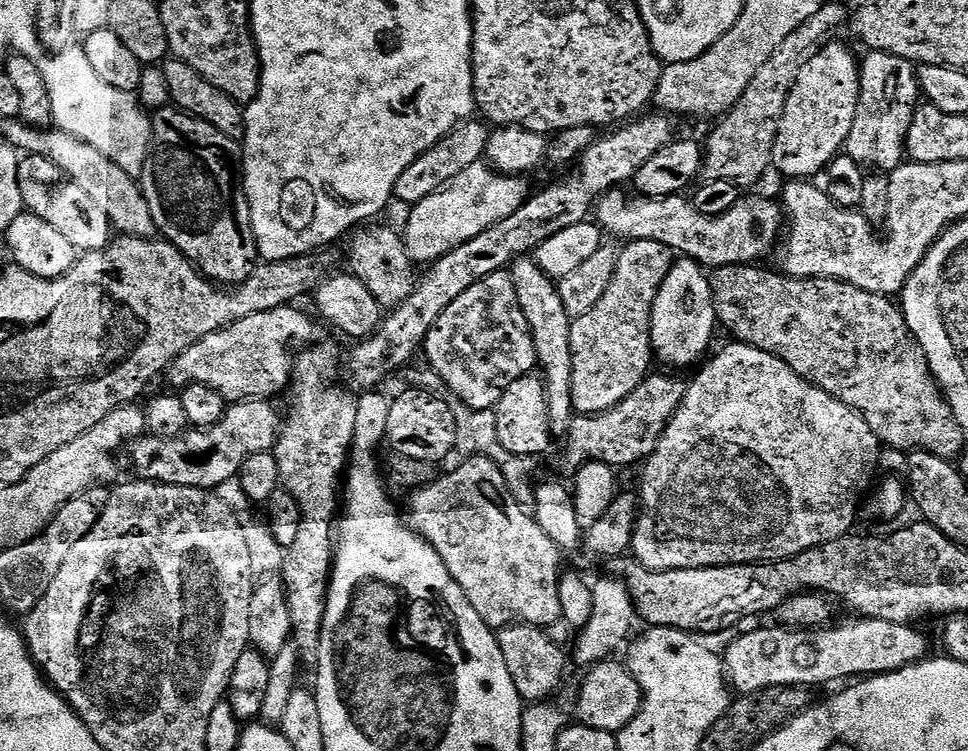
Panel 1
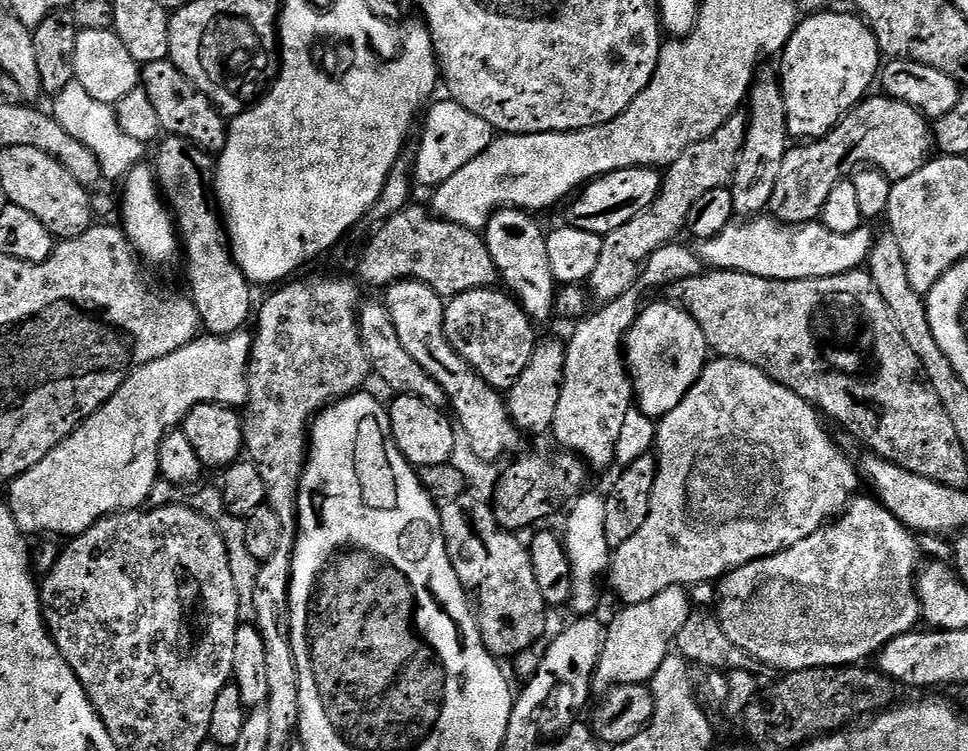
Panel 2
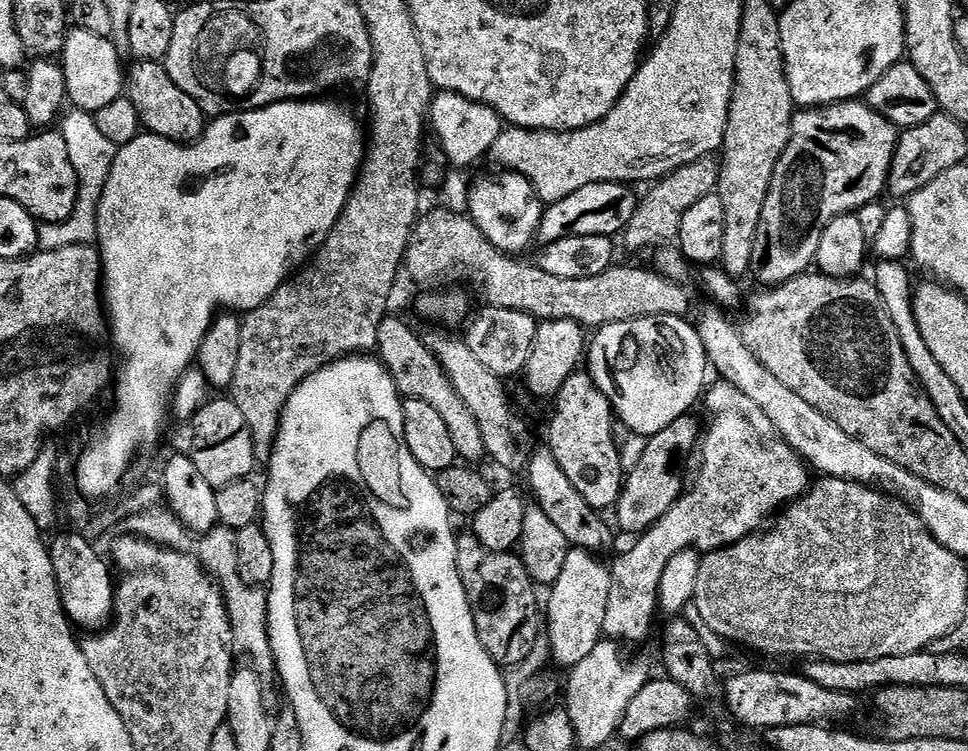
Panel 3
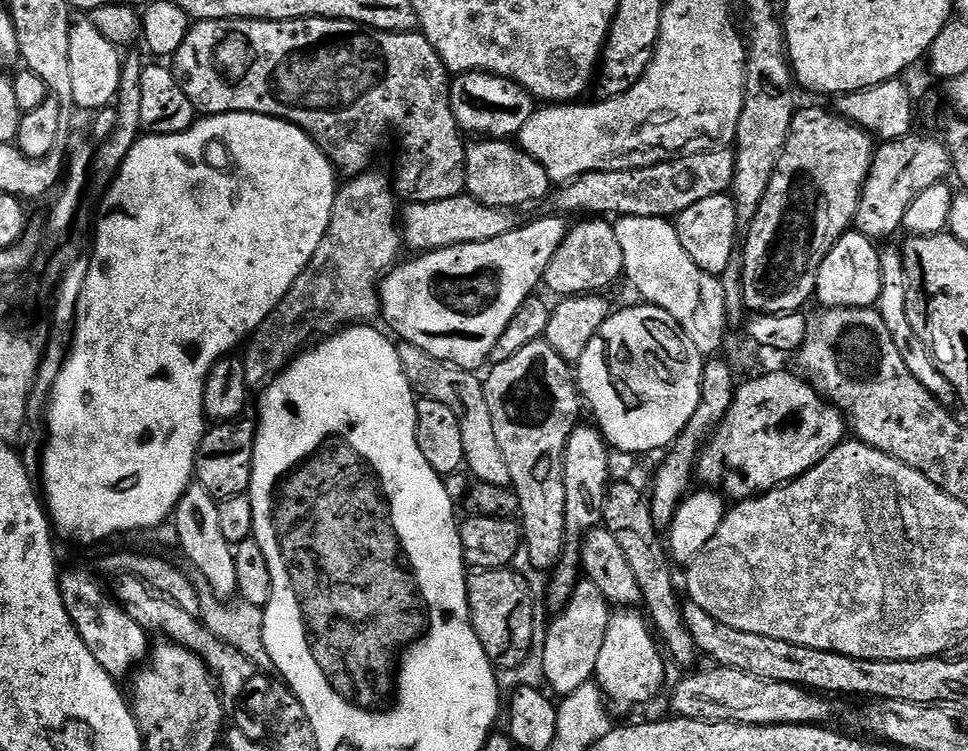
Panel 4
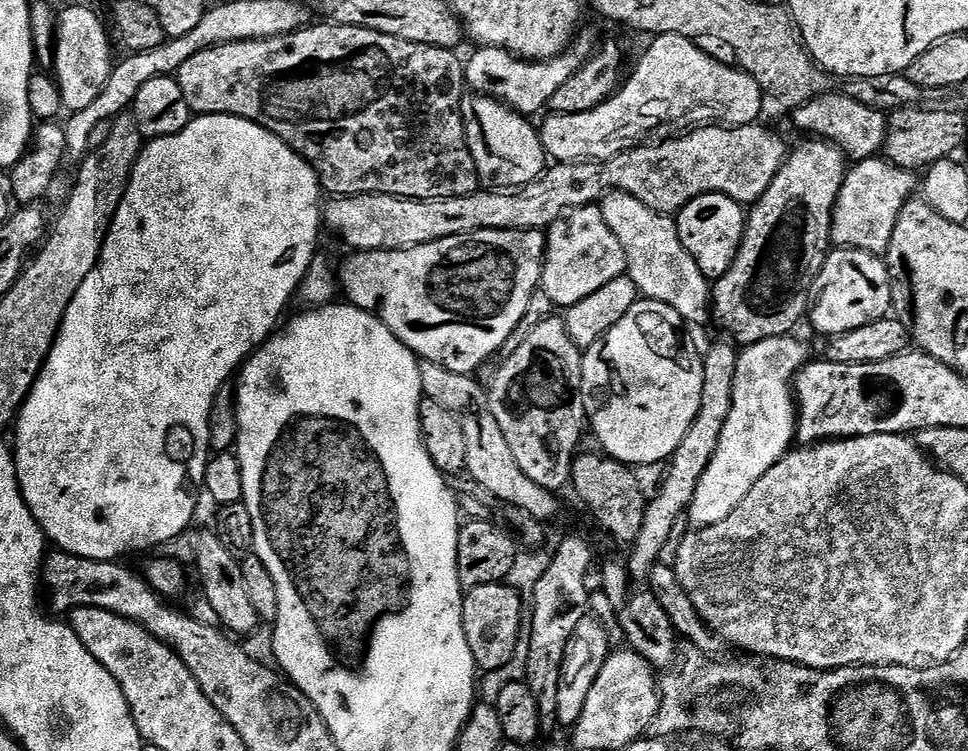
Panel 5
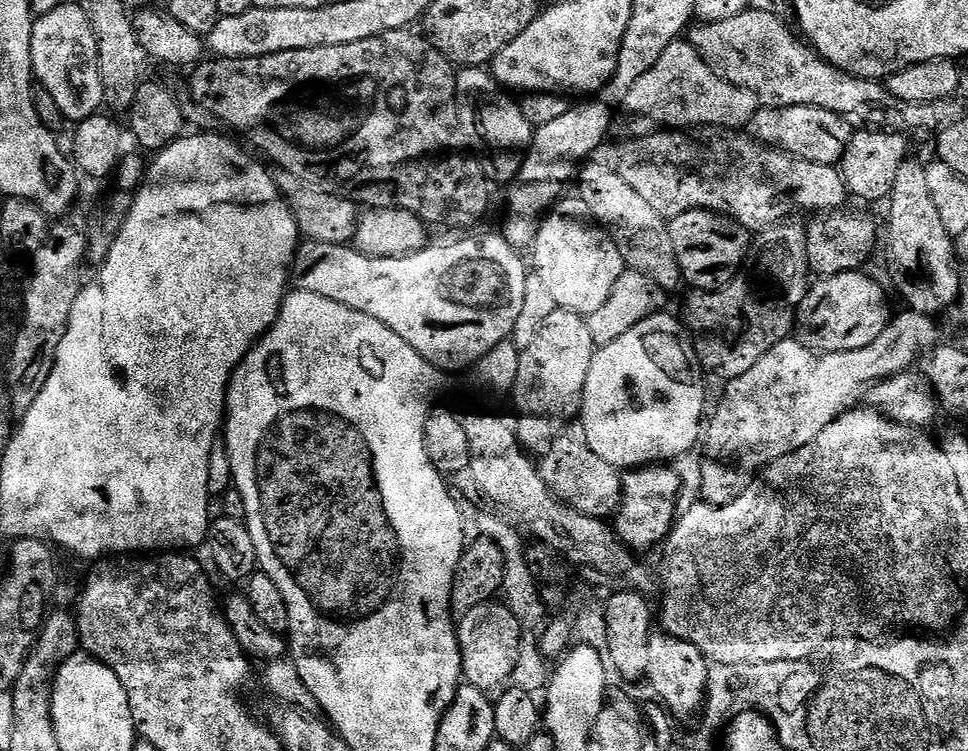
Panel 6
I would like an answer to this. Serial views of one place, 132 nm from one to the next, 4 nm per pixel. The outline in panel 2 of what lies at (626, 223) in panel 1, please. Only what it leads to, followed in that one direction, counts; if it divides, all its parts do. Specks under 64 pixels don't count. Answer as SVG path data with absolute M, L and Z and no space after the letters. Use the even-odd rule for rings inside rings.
M761 214L728 224L726 230L722 230L722 234L709 240L699 241L698 255L709 269L722 272L754 274L758 278L770 278L771 280L826 278L834 274L855 272L867 261L868 255L872 253L874 243L874 232L868 228L871 227L862 226L850 234L834 234L834 230L827 228L823 222L784 224L771 214Z

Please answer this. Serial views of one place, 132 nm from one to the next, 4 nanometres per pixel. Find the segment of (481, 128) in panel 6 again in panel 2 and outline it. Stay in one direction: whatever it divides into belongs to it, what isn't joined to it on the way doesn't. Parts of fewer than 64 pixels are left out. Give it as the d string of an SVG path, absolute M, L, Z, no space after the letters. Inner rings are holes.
M497 208L489 218L488 227L483 229L482 235L490 250L490 258L494 258L494 266L499 279L508 283L507 291L521 304L527 316L531 316L533 321L540 322L554 316L558 285L550 270L550 254L546 254L548 237L545 229L540 229L539 222L532 216L535 215L523 208Z

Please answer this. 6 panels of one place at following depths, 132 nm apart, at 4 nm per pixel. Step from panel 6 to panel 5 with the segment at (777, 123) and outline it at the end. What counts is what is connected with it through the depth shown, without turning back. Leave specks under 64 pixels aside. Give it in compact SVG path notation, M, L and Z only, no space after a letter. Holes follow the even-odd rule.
M832 90L816 100L806 102L791 113L792 120L800 134L818 140L827 140L844 153L849 161L873 159L883 149L884 138L888 133L888 116L870 106L862 106L850 98L843 90Z

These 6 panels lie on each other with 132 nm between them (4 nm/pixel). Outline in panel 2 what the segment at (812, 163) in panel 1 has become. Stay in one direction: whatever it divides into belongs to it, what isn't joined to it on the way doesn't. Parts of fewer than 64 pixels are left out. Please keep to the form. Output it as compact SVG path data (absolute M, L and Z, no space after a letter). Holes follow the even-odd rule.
M840 11L805 15L785 43L788 45L778 76L784 90L788 134L800 142L827 136L851 108L869 95L868 87L877 83L882 68L882 53L871 28L859 15Z

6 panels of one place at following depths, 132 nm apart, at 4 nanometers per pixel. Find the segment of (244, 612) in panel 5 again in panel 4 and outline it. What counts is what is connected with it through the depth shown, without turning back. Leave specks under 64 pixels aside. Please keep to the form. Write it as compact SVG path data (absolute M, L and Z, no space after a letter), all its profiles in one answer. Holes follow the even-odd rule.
M200 483L189 484L172 516L183 552L198 568L208 582L209 591L217 598L231 599L237 595L237 578L235 577L234 550L228 545L219 527L219 501L202 487Z

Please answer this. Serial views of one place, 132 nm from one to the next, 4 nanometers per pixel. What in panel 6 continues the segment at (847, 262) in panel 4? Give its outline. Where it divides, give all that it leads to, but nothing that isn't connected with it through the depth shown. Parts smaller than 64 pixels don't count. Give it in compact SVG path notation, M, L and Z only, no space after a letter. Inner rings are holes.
M863 271L843 272L817 279L796 311L795 331L818 352L845 352L870 346L888 324L890 311L884 292Z

